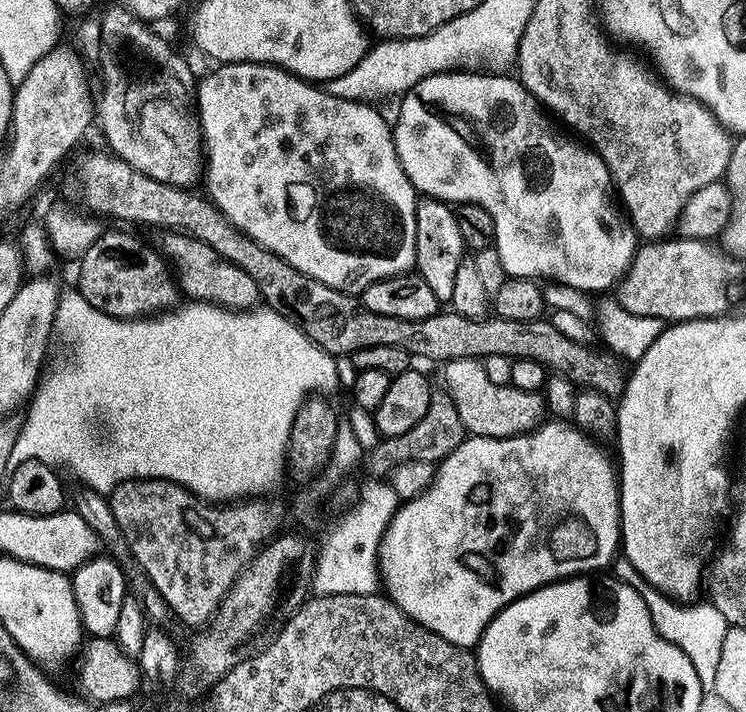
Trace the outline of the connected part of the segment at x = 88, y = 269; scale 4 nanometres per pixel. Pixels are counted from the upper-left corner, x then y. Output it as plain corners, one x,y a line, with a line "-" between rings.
105,231
79,258
80,284
78,284
78,291
82,294
82,298
86,298
86,302
90,302
90,306
94,306
99,312
104,312
107,316
116,316
119,320
147,318
173,307
176,302
174,300
176,296
178,297
178,286
167,259
159,249
154,250
146,241
139,240
132,233
135,231
124,231
128,232

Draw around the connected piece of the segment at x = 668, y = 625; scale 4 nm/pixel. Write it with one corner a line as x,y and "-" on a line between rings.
623,554
617,555
610,568
616,579
623,584
630,585
634,590
638,590
638,594
642,594
642,598
646,602
646,610
650,610
650,618
654,622
657,634
673,641
674,646
678,646
678,650
682,650
682,654
686,654
686,658
690,658
690,662
694,662
694,670
698,670
698,682
702,682
704,689
712,690
717,677
722,642
730,627
726,618
722,618
722,614
718,614
718,610
710,602
703,602
704,604
681,602
667,596
665,592
658,591
656,587
648,584
636,573
632,563

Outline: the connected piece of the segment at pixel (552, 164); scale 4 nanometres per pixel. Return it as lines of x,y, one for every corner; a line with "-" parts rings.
451,70
434,73
424,77
411,87
404,95
400,104
400,117
394,120
394,135
396,138
396,153
402,162
402,170
416,187
417,193
433,200
443,200
447,204
480,205
491,218
495,226
495,248
499,251
504,273
509,277
526,277
535,280
547,280
576,287
587,294
606,292
627,272
638,247
638,237
635,229
621,212
613,198
614,189
608,167
596,152
583,143
576,144
556,136
542,106
532,94
520,84
519,79
496,74
472,74
470,70

